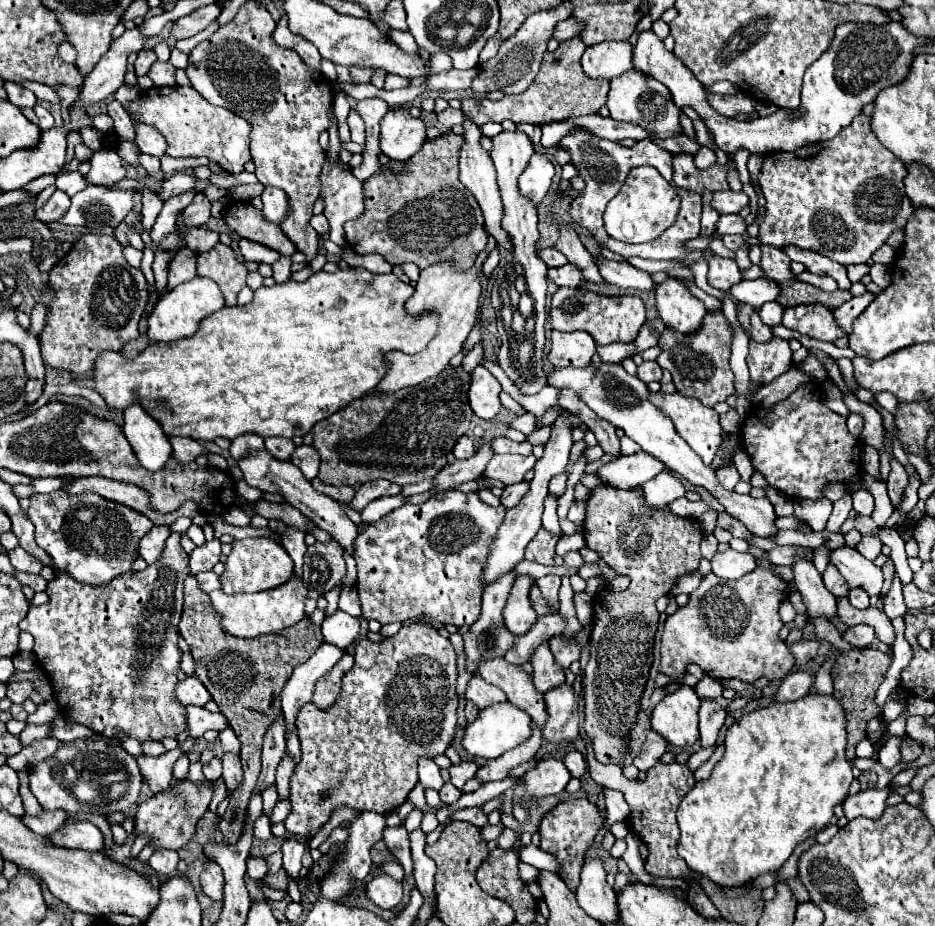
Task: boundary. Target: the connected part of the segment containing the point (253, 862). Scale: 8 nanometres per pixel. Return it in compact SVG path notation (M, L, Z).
M250 856L248 858L248 876L254 880L262 880L268 874L266 856Z

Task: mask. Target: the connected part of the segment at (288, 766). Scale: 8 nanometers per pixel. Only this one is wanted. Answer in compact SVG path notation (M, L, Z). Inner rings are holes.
M284 754L278 768L276 768L276 786L278 786L278 796L280 798L288 798L288 782L290 782L290 776L296 768L296 762L290 754Z

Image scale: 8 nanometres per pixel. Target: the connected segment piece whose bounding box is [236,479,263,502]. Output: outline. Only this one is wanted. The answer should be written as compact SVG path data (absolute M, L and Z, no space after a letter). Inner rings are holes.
M241 479L236 484L236 492L249 502L262 499L263 492L257 488L249 486L244 479Z

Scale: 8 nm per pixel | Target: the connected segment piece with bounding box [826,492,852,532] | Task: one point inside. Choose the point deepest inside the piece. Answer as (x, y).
(841, 507)

